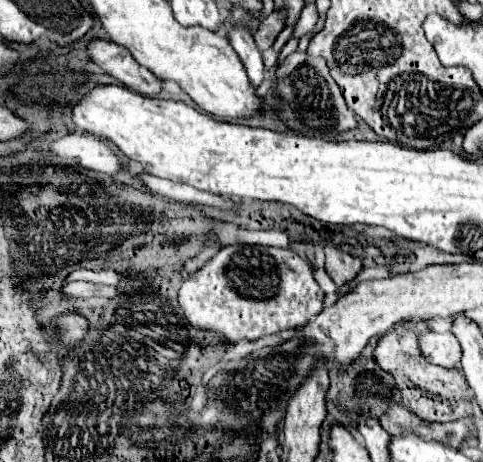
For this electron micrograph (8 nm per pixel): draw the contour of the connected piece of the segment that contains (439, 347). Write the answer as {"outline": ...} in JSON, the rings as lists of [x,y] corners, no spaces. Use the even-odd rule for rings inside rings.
{"outline":[[[428,332],[418,338],[418,346],[422,356],[426,356],[430,364],[444,366],[444,368],[454,368],[462,356],[460,344],[456,336],[450,332],[444,332],[444,334]]]}

